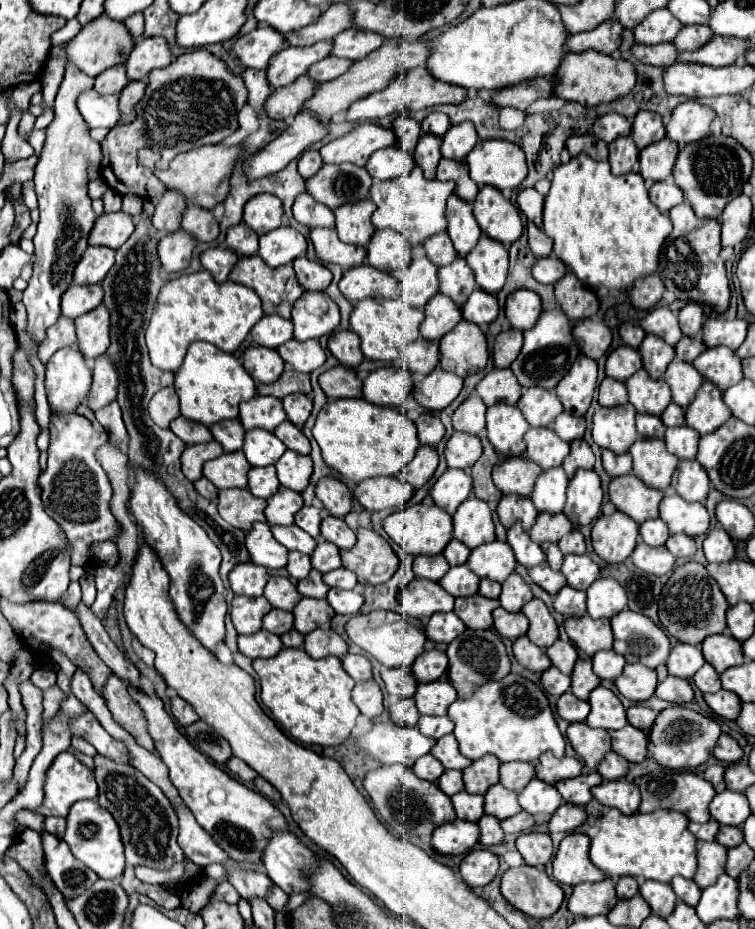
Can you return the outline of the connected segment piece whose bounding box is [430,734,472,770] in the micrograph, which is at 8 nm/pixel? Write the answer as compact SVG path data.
M446 734L446 736L442 736L442 738L434 744L434 748L430 750L430 754L432 754L434 758L438 758L438 760L442 762L444 768L464 770L466 766L472 764L466 756L460 754L460 750L458 750L458 742L456 742L454 734Z

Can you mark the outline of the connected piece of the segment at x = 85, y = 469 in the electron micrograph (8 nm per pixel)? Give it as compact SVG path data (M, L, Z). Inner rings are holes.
M72 412L70 416L52 416L50 418L50 446L48 446L48 466L40 474L40 490L46 514L54 518L60 528L66 532L72 546L72 564L92 566L90 546L94 542L112 540L120 524L110 512L112 484L96 462L96 450L108 440L106 430L96 422L90 422L88 416Z

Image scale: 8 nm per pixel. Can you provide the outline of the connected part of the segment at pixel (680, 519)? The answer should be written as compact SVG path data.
M678 494L664 496L660 502L660 518L668 524L670 532L682 532L686 536L704 534L710 526L710 516L704 504L700 502L686 502Z

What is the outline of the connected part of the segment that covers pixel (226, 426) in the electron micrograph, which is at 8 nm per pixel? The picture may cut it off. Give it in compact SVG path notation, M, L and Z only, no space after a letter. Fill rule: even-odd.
M222 420L214 426L210 426L210 432L216 442L222 444L224 452L236 452L242 450L244 444L244 428L240 420Z

